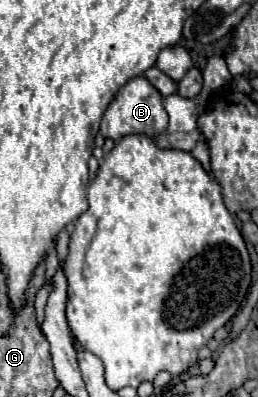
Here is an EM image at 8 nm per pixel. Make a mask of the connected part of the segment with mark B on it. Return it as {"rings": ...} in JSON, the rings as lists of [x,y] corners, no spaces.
{"rings":[[[138,76],[138,78],[128,80],[116,92],[114,100],[110,102],[108,110],[102,116],[100,134],[104,138],[112,138],[114,142],[118,142],[122,136],[128,136],[128,134],[146,134],[146,136],[154,138],[156,134],[164,132],[166,126],[168,126],[168,114],[164,112],[160,92],[156,92],[156,88],[152,88],[152,84],[148,84],[148,80],[144,80],[144,76]]]}

